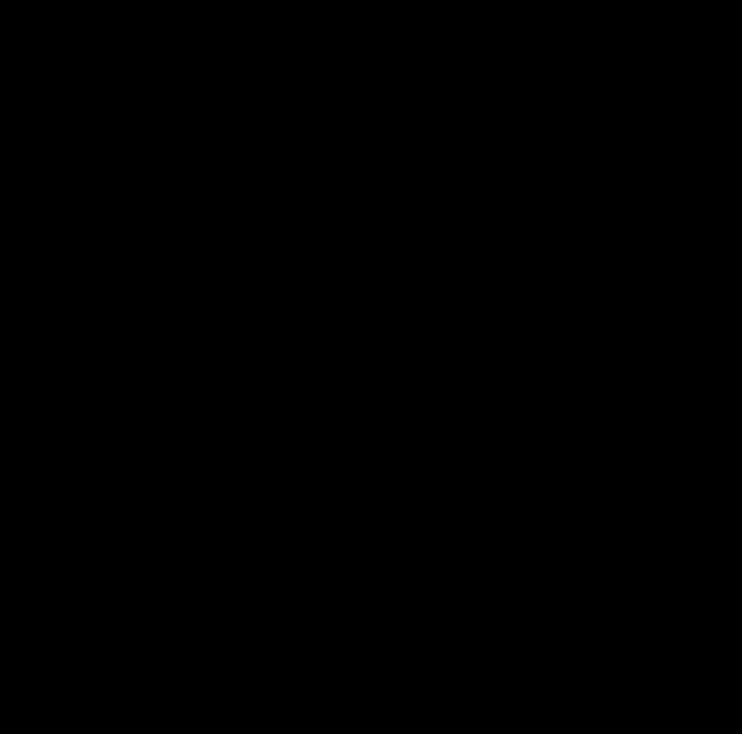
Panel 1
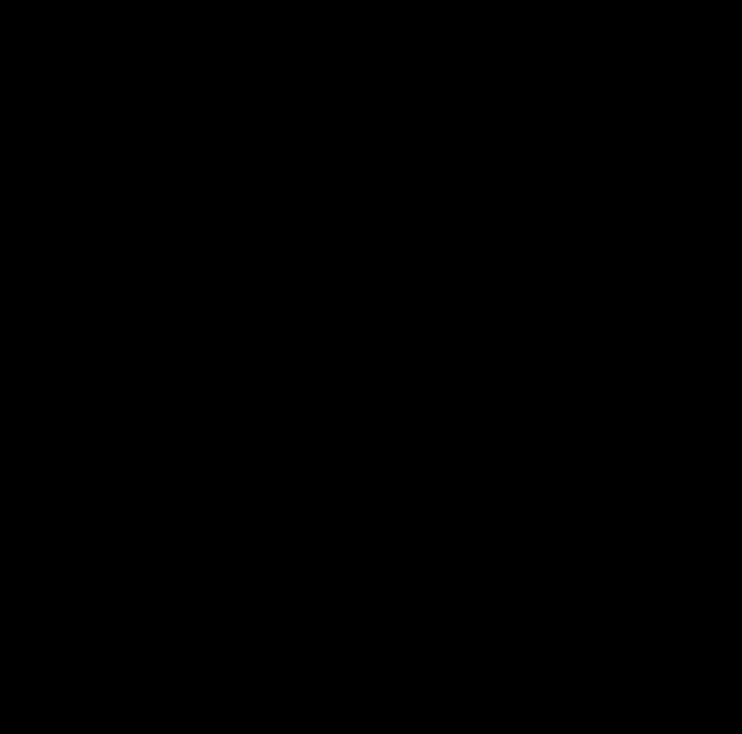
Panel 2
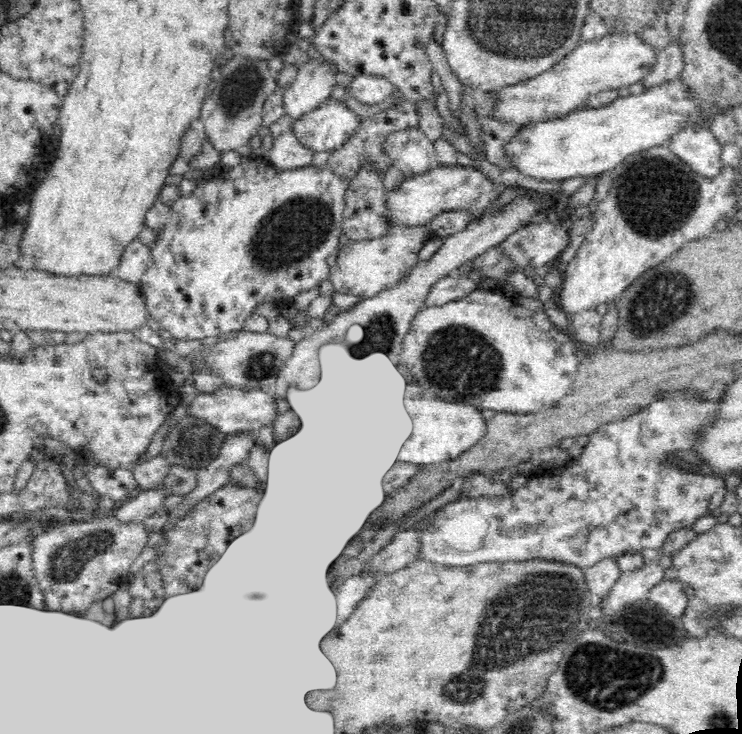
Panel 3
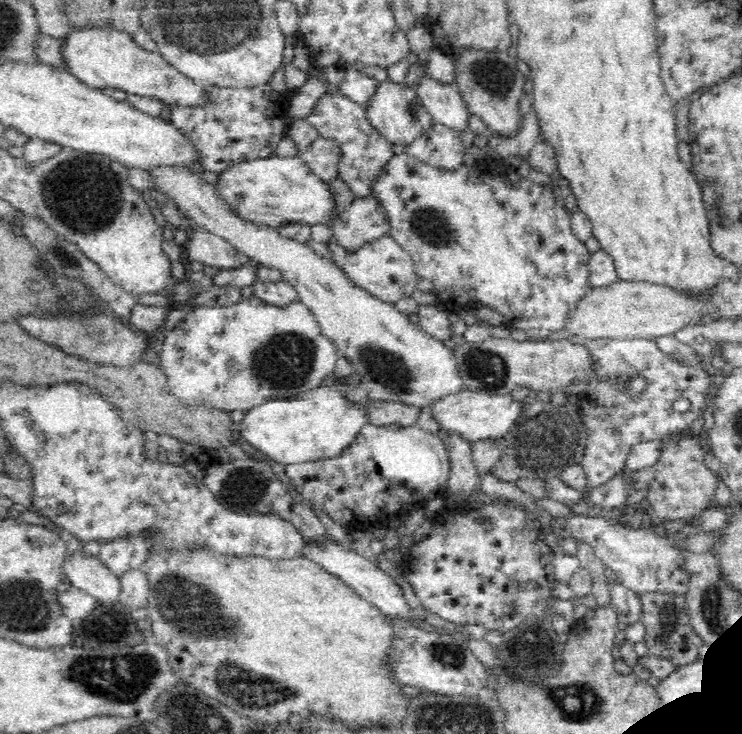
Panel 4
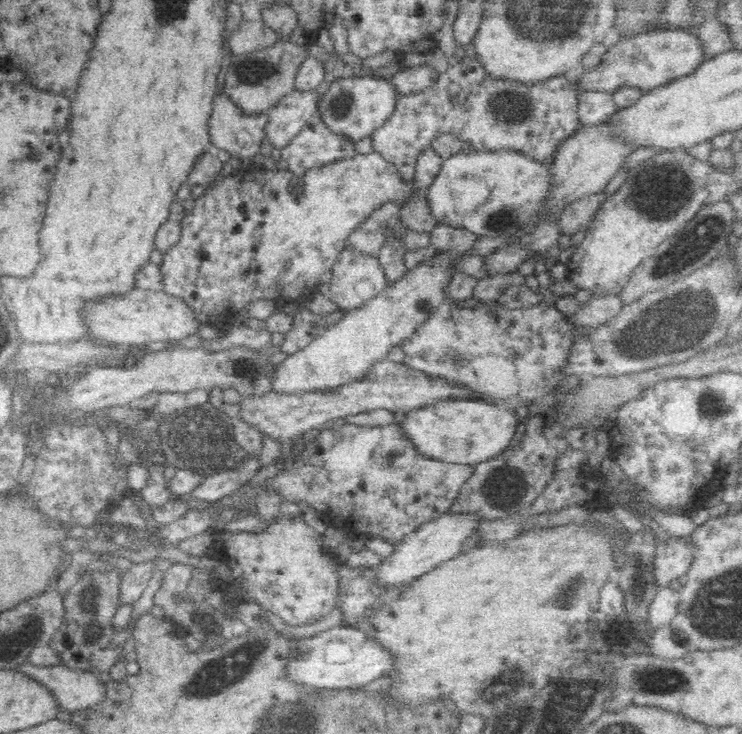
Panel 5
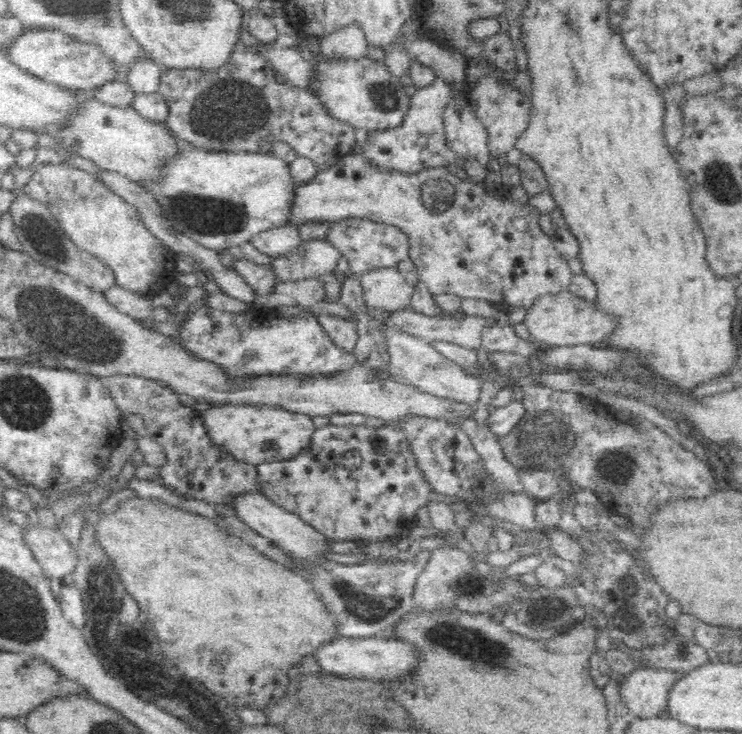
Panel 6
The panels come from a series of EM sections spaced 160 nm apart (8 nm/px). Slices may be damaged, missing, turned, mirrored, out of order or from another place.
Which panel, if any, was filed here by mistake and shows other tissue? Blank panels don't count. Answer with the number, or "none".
none

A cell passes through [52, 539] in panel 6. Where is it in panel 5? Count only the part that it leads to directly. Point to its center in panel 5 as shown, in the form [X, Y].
[671, 559]

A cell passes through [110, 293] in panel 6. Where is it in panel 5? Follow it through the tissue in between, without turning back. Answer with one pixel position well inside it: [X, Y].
[601, 309]

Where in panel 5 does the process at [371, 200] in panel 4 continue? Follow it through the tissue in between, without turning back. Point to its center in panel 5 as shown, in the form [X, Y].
[390, 255]

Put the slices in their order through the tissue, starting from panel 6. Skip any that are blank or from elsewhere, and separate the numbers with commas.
6, 5, 4, 3

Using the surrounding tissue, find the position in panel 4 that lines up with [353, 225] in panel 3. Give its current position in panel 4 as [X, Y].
[388, 225]

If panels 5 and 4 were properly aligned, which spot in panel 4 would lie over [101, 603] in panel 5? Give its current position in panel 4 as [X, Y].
[640, 603]

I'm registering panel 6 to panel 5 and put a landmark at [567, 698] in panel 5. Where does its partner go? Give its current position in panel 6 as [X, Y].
[174, 698]

